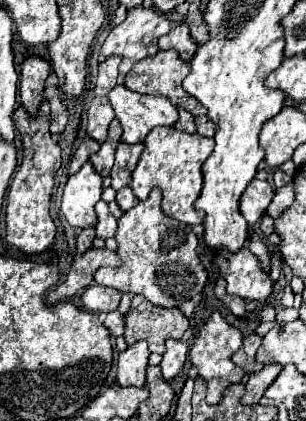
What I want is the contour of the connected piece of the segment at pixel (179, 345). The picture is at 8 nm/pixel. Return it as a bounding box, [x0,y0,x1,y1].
[160,340,188,380]

